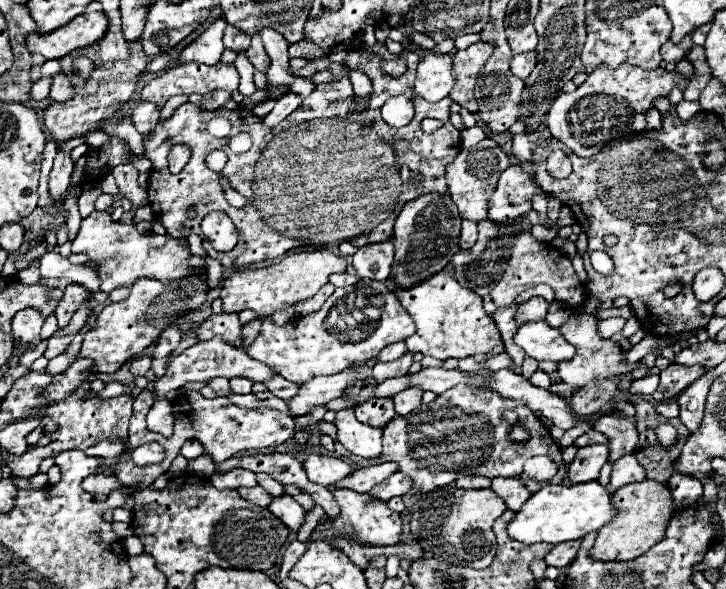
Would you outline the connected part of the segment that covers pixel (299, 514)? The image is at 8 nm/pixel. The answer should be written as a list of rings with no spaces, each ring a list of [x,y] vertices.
[[[289,494],[271,498],[269,510],[271,510],[275,516],[279,516],[279,520],[283,520],[283,524],[287,524],[287,528],[293,530],[293,532],[297,532],[299,526],[303,524],[305,510],[303,510],[303,506],[301,506],[293,496],[289,496]]]

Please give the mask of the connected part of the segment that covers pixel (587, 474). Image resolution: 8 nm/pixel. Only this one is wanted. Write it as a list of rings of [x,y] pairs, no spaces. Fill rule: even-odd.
[[[595,444],[595,446],[579,448],[575,460],[567,468],[569,480],[573,484],[597,480],[599,478],[599,470],[605,464],[607,456],[609,456],[609,448],[605,444]]]

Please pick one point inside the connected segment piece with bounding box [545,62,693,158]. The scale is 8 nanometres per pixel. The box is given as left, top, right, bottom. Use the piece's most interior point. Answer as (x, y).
(612, 102)

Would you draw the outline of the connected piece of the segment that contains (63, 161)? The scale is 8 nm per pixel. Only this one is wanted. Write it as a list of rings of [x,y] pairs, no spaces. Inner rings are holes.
[[[57,154],[53,170],[49,174],[49,190],[53,198],[59,198],[65,194],[65,190],[71,184],[71,174],[73,174],[73,162],[69,154]]]

